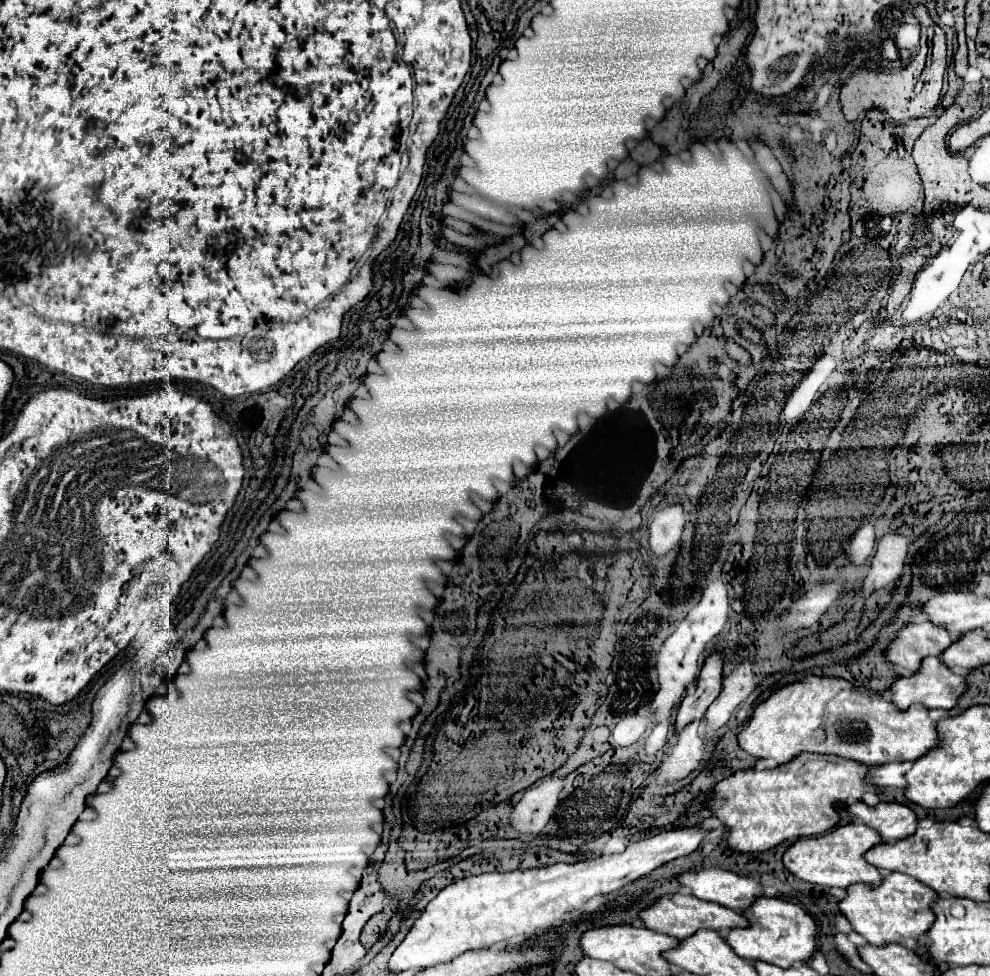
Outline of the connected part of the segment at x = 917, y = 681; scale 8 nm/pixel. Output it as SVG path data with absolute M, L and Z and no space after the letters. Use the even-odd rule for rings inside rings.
M939 657L925 659L925 671L911 677L901 677L893 687L893 703L905 711L915 703L931 709L953 709L959 697L969 689L965 677L955 675Z

